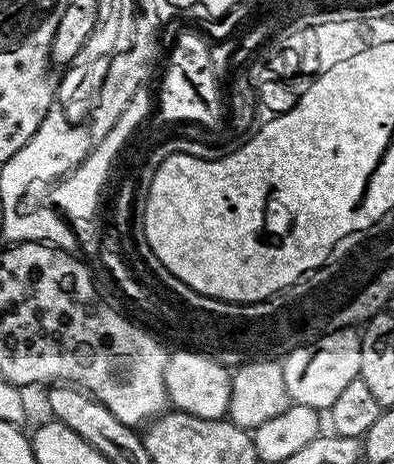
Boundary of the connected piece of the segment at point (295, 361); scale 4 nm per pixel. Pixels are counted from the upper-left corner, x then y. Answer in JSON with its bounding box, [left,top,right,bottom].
[281,330,361,409]

